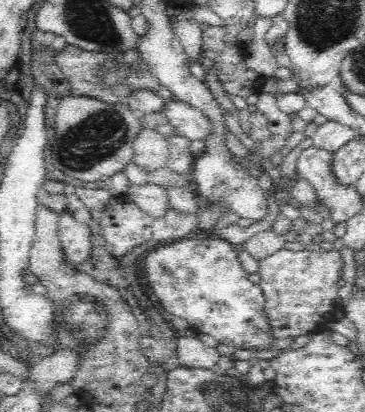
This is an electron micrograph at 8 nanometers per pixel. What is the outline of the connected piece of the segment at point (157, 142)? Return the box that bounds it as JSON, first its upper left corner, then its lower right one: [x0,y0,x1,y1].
[132,127,169,171]

